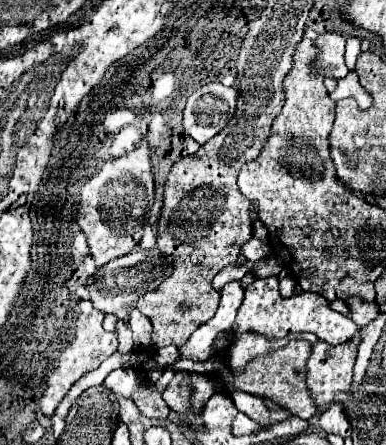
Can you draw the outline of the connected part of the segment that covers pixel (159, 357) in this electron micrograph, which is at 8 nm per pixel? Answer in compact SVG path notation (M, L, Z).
M163 347L159 353L155 353L155 361L157 361L157 365L161 365L161 367L165 367L165 365L171 365L171 363L175 363L177 361L177 357L179 357L179 349L177 347Z

